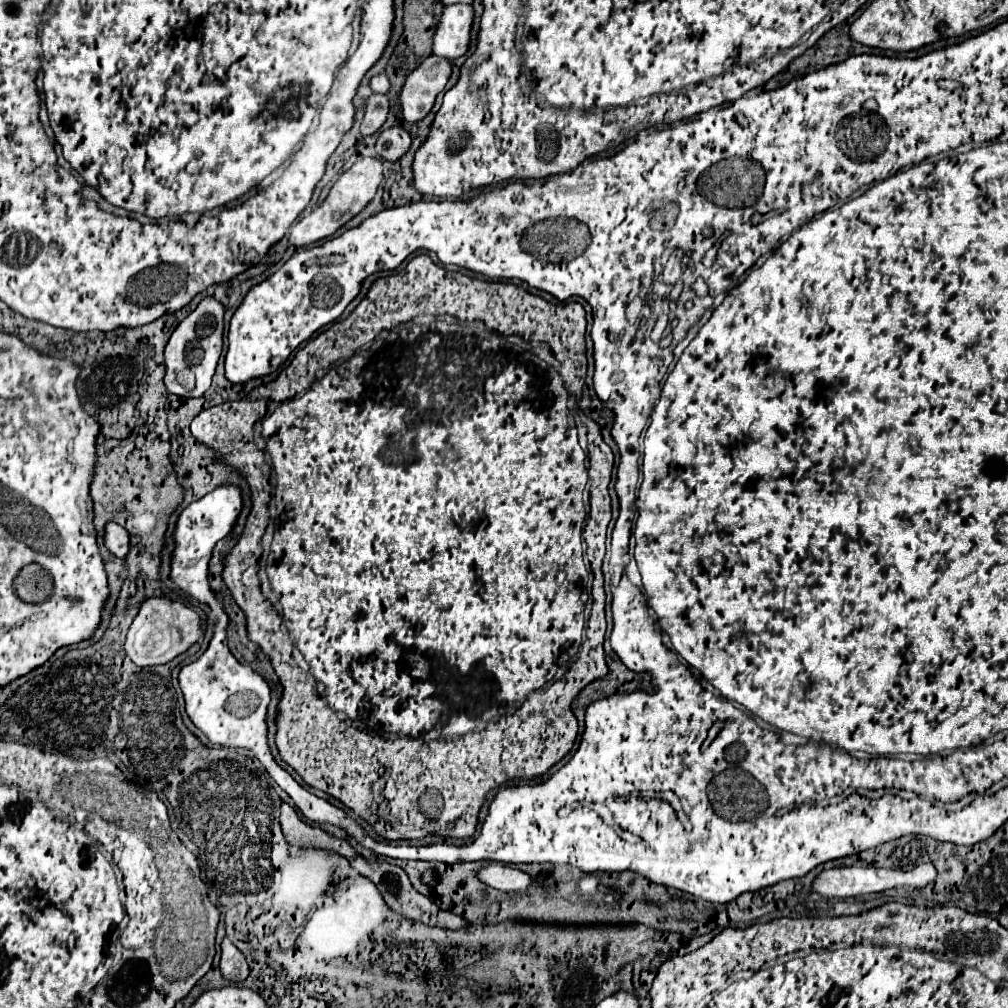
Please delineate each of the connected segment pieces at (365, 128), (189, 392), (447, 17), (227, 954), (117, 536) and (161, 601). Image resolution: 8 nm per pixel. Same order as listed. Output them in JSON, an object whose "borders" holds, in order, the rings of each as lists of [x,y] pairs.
{"borders":[[[[372,95],[366,103],[366,113],[364,113],[364,121],[360,125],[360,133],[364,137],[374,135],[386,121],[386,115],[390,111],[390,103],[386,95]]],[[[214,297],[202,299],[202,303],[192,311],[172,333],[166,345],[166,389],[178,397],[202,397],[212,381],[220,351],[222,351],[222,331],[224,331],[224,307]]],[[[448,5],[434,35],[434,55],[458,59],[468,51],[470,31],[474,23],[472,5]]],[[[230,939],[222,941],[220,971],[230,983],[240,983],[250,975],[250,967],[248,967],[246,957],[234,947],[234,943]]],[[[116,523],[106,525],[106,547],[118,559],[126,559],[126,555],[130,551],[130,535],[124,531],[124,527],[120,527]]],[[[152,597],[146,599],[132,621],[126,637],[126,655],[140,667],[148,665],[164,665],[174,657],[186,653],[194,643],[202,641],[204,629],[200,617],[194,609],[182,605],[180,601],[172,601],[168,597]]]]}

